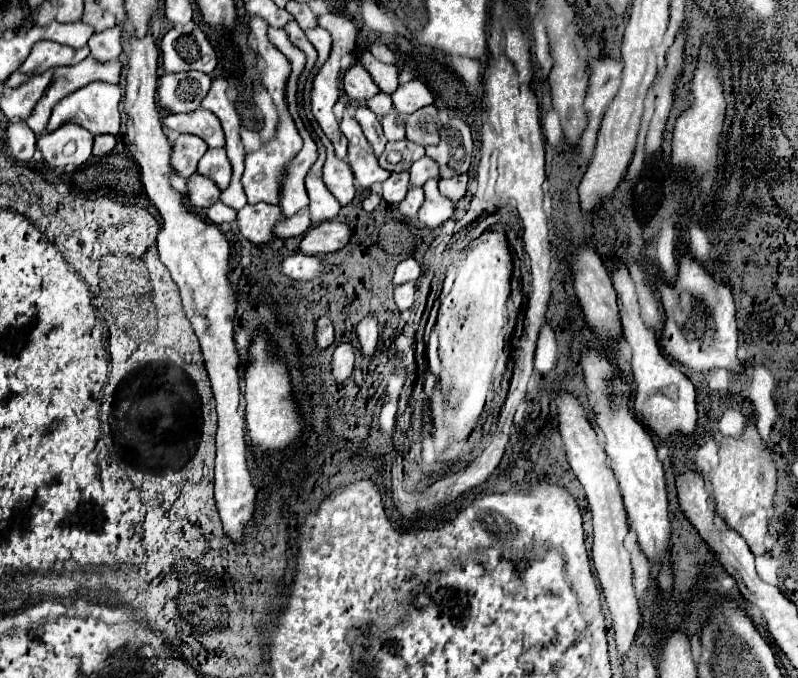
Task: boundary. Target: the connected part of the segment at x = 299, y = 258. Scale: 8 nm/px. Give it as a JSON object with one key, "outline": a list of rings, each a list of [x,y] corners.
{"outline":[[[297,252],[293,256],[287,256],[279,264],[279,270],[281,270],[281,274],[285,274],[287,278],[293,278],[293,280],[311,280],[323,272],[323,262],[317,260],[315,256],[305,256],[305,254]]]}

